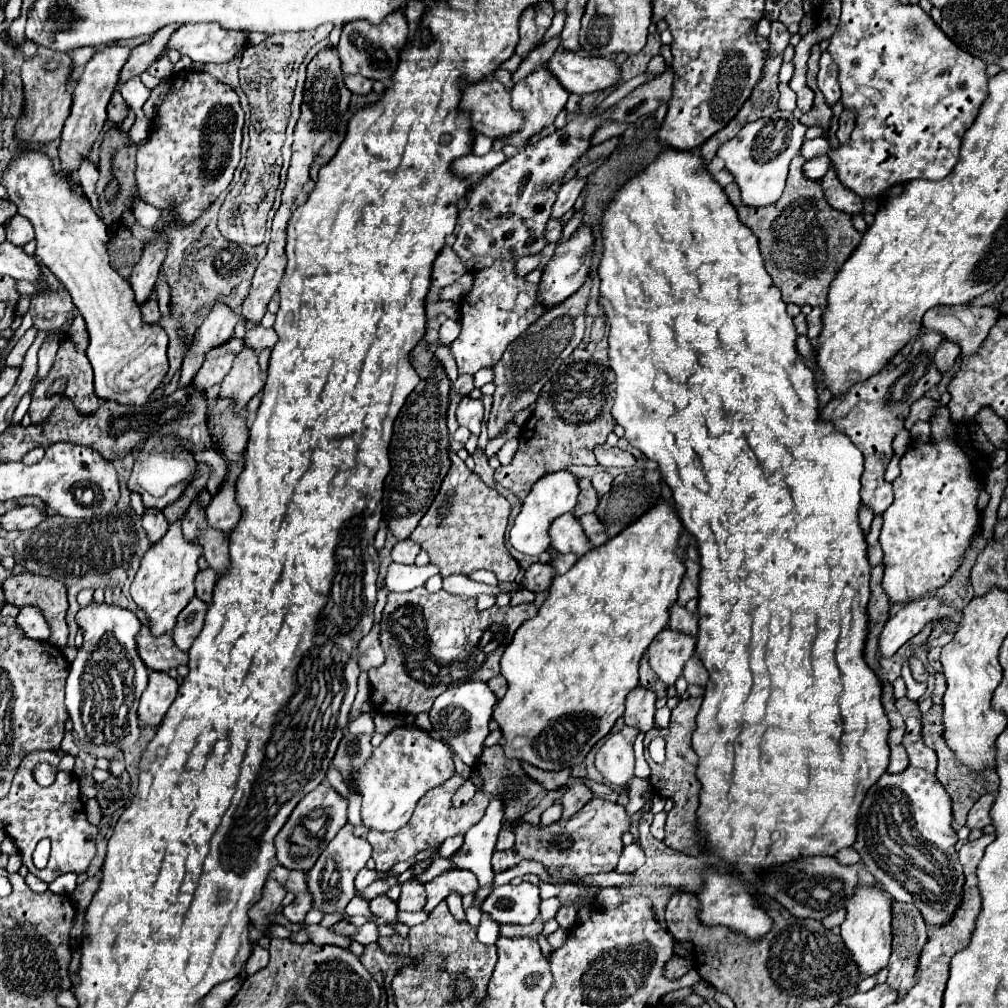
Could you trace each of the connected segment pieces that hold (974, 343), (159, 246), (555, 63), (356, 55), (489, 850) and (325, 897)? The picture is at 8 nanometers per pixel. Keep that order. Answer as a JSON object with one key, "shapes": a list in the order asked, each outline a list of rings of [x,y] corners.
{"shapes":[[[[936,307],[926,311],[924,329],[938,329],[946,335],[946,339],[960,345],[962,357],[972,357],[978,353],[998,317],[1000,311],[994,307]]],[[[162,235],[158,239],[150,239],[142,249],[140,261],[134,265],[134,271],[130,275],[130,285],[134,289],[138,305],[150,297],[158,271],[166,259],[166,247],[168,247],[168,241]]],[[[556,51],[546,69],[560,81],[568,93],[592,93],[614,85],[620,77],[620,69],[610,59],[580,57],[572,51]]],[[[396,11],[386,19],[386,23],[380,23],[378,27],[372,27],[370,23],[348,23],[342,31],[338,53],[342,61],[342,73],[344,75],[362,75],[372,81],[388,81],[400,61],[400,51],[404,49],[408,41],[408,23],[402,11]]],[[[494,799],[490,807],[486,809],[486,815],[476,823],[466,835],[462,847],[450,857],[450,863],[456,867],[470,869],[476,873],[480,887],[490,887],[494,883],[494,871],[490,865],[490,859],[496,849],[498,833],[502,827],[502,803]]],[[[352,825],[342,827],[342,831],[322,851],[316,865],[308,871],[308,887],[310,887],[310,893],[314,897],[314,909],[322,911],[324,915],[340,913],[342,917],[346,917],[346,905],[350,903],[352,897],[356,897],[354,879],[356,879],[358,871],[370,859],[370,853],[372,853],[370,843],[362,837],[354,837],[352,831],[354,831]]]]}

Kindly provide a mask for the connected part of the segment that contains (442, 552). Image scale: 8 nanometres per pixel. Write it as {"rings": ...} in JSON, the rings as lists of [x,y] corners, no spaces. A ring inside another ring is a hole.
{"rings":[[[452,449],[448,455],[452,467],[444,477],[434,503],[410,535],[410,541],[418,543],[430,555],[430,563],[440,567],[442,577],[450,577],[454,573],[470,575],[478,569],[488,569],[494,571],[502,583],[512,583],[520,565],[504,545],[510,503],[496,489],[488,487],[480,475],[472,473]]]}

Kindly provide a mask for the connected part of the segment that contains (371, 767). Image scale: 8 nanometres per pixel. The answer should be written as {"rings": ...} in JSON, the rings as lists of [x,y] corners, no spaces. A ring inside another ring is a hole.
{"rings":[[[396,727],[372,751],[372,759],[358,773],[364,825],[378,831],[396,831],[404,827],[426,791],[444,785],[452,775],[454,753],[440,739],[432,739],[418,727]]]}

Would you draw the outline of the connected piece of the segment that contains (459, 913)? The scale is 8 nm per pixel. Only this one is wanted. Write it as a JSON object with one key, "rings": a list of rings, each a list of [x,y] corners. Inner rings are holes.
{"rings":[[[452,891],[452,893],[446,897],[446,903],[448,903],[450,911],[454,911],[454,917],[458,917],[458,921],[466,920],[465,912],[462,911],[462,897],[460,897],[460,893]]]}

